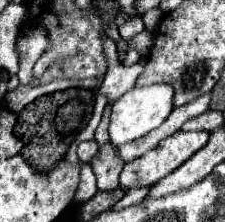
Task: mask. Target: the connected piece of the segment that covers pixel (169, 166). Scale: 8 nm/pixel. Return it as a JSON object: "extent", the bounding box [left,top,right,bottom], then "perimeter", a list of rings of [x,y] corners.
{"extent":[121,131,209,189],"perimeter":[[[177,131],[173,137],[163,139],[155,149],[125,163],[121,171],[121,187],[133,189],[143,185],[155,185],[165,175],[181,167],[209,141],[209,133]]]}

